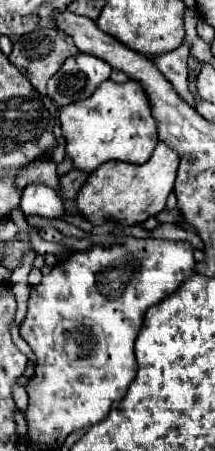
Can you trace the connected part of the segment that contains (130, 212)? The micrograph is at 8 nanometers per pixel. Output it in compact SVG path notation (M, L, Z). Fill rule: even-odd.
M158 141L152 157L144 165L108 161L90 173L90 179L78 191L76 205L80 213L88 217L92 223L100 223L104 219L118 219L128 225L142 223L150 215L156 215L164 209L168 195L174 191L178 163L180 163L178 153L168 143L162 141Z

